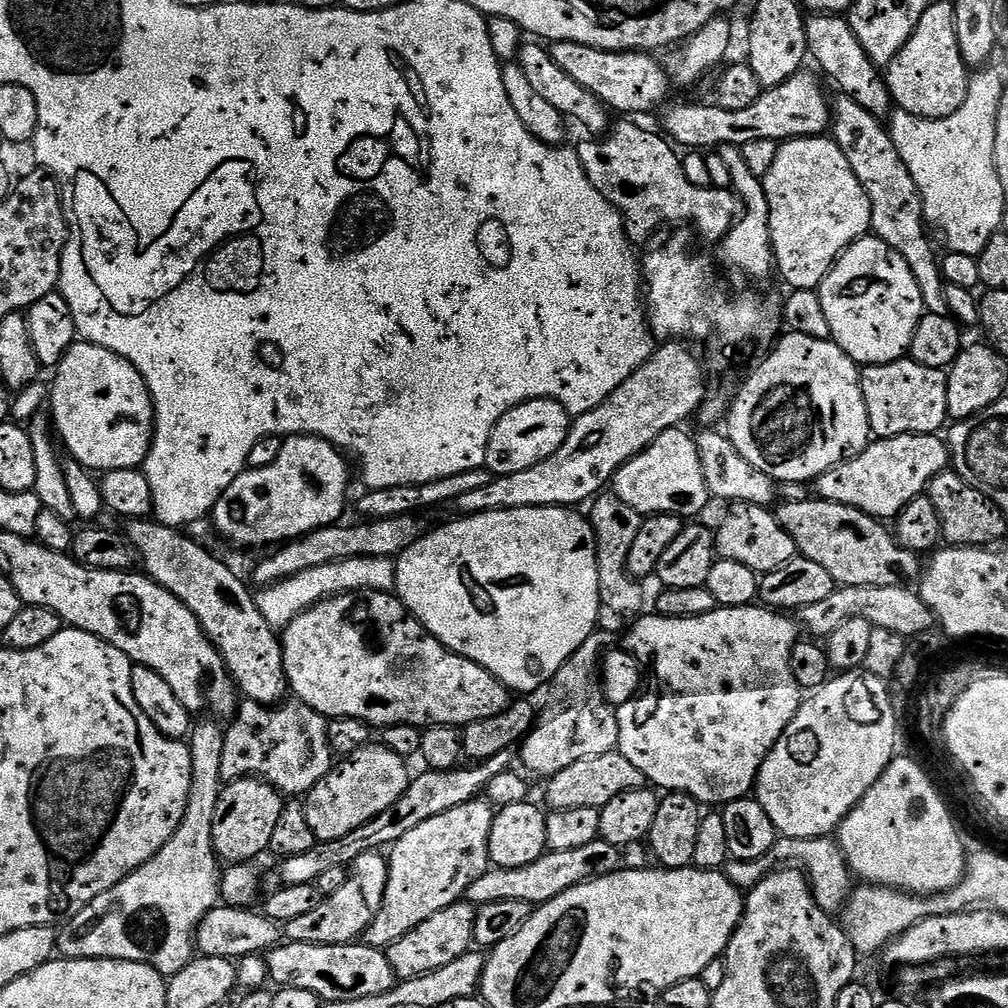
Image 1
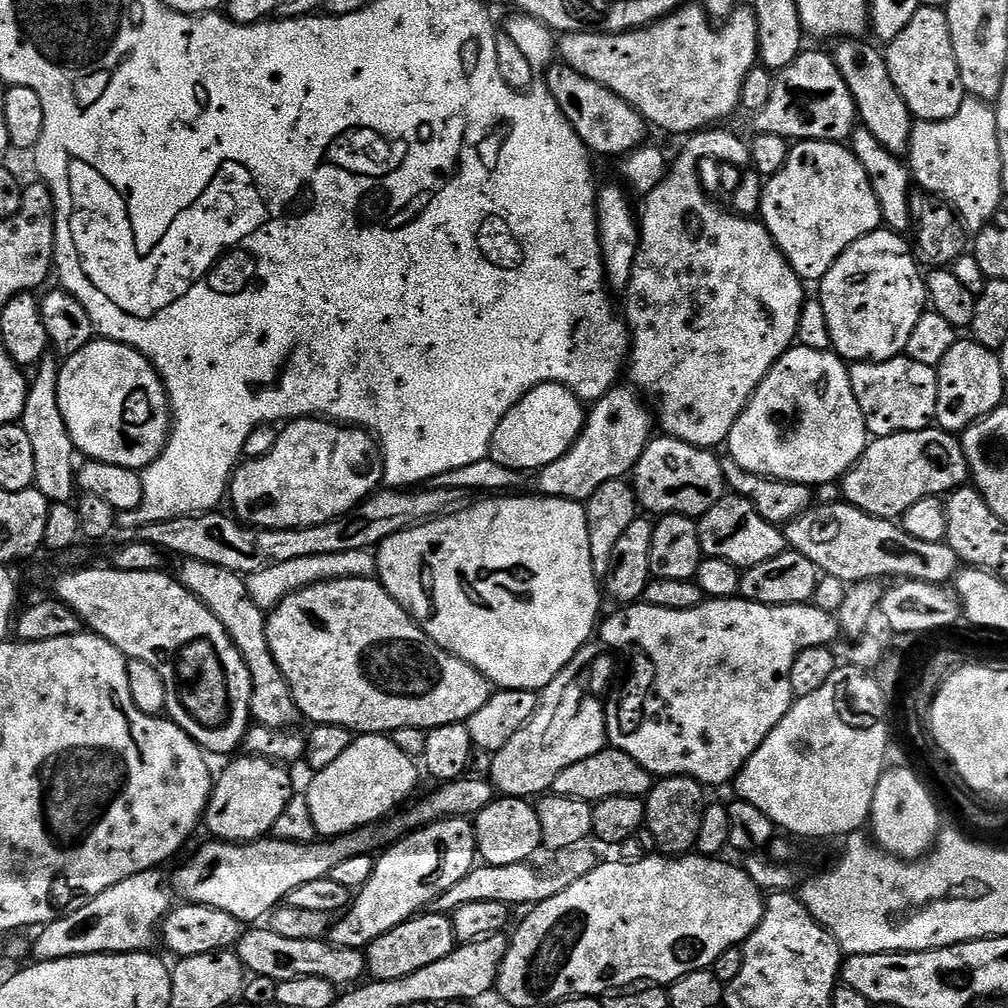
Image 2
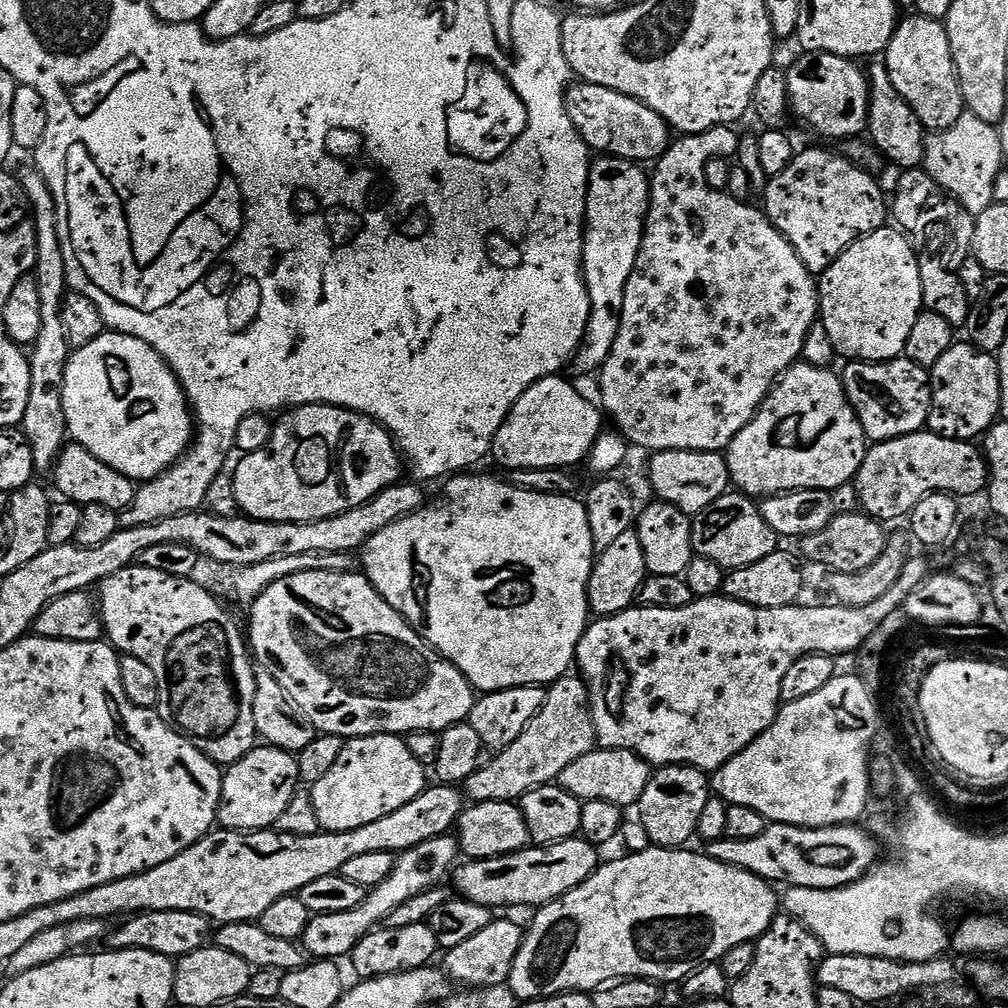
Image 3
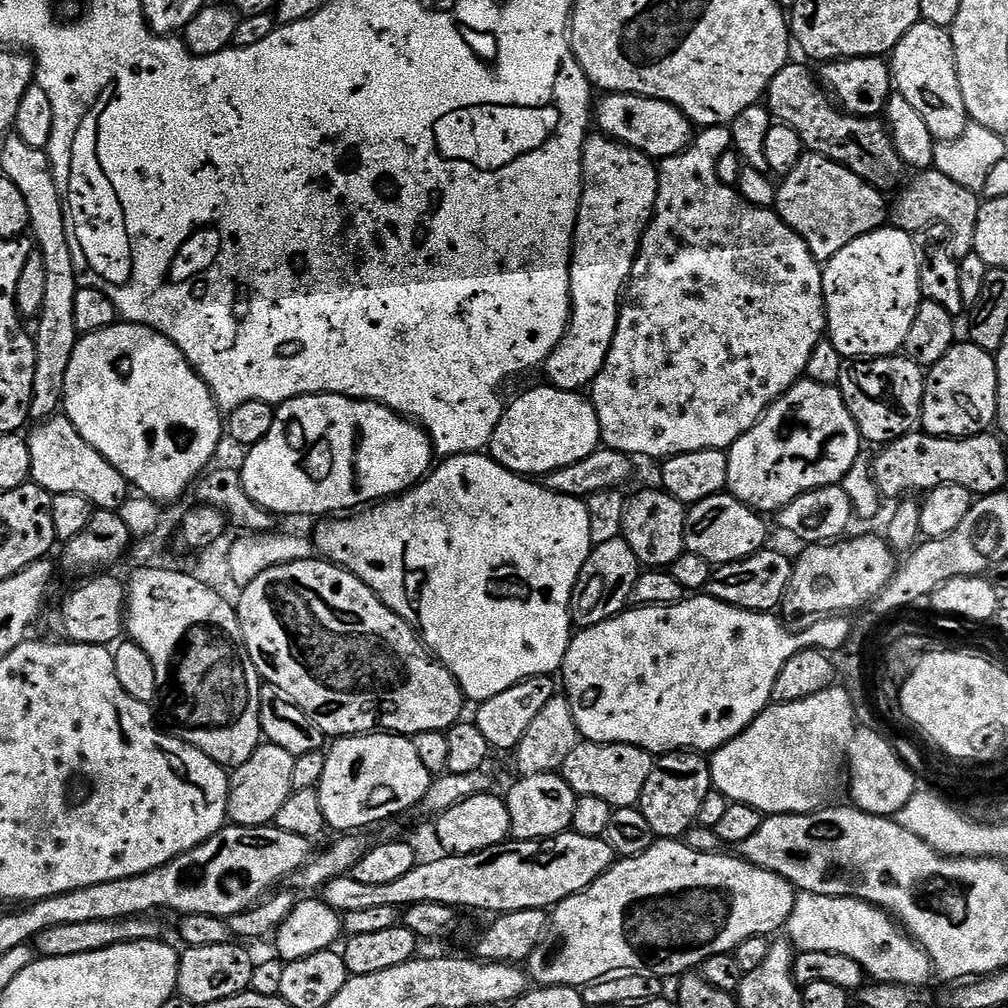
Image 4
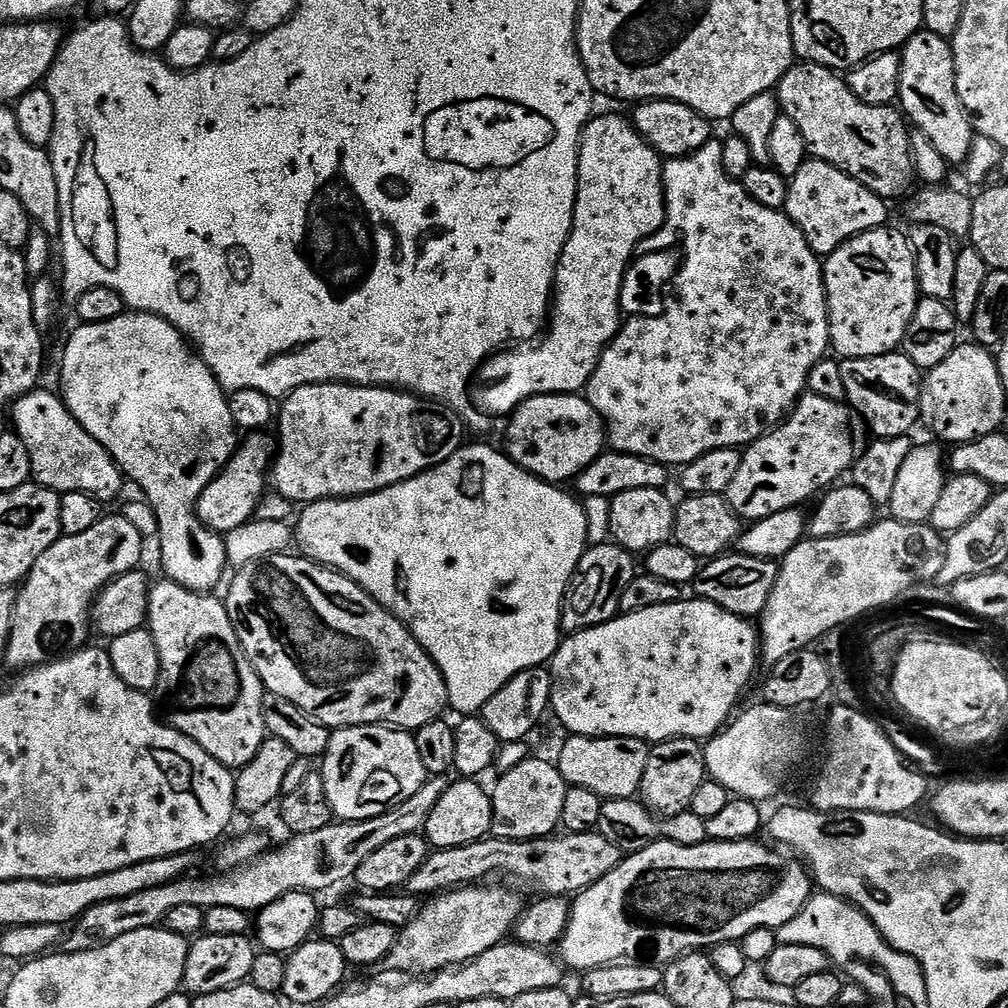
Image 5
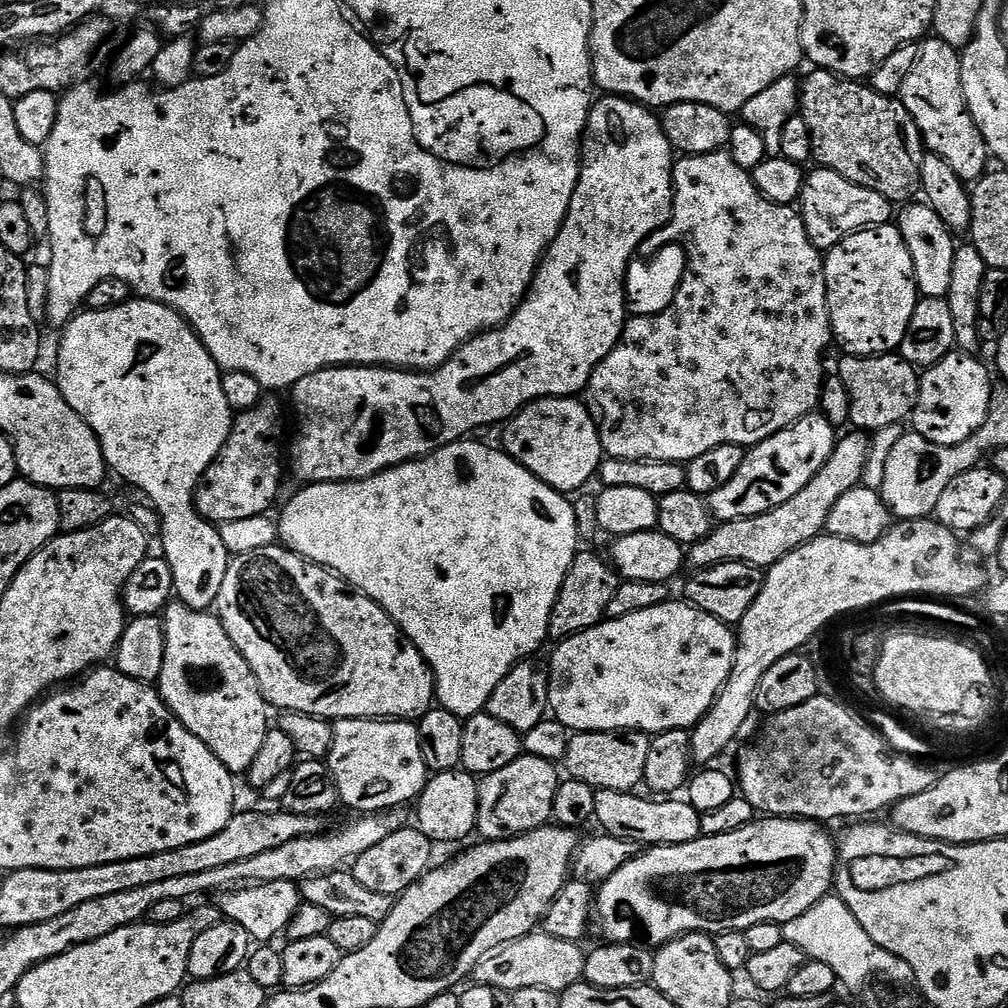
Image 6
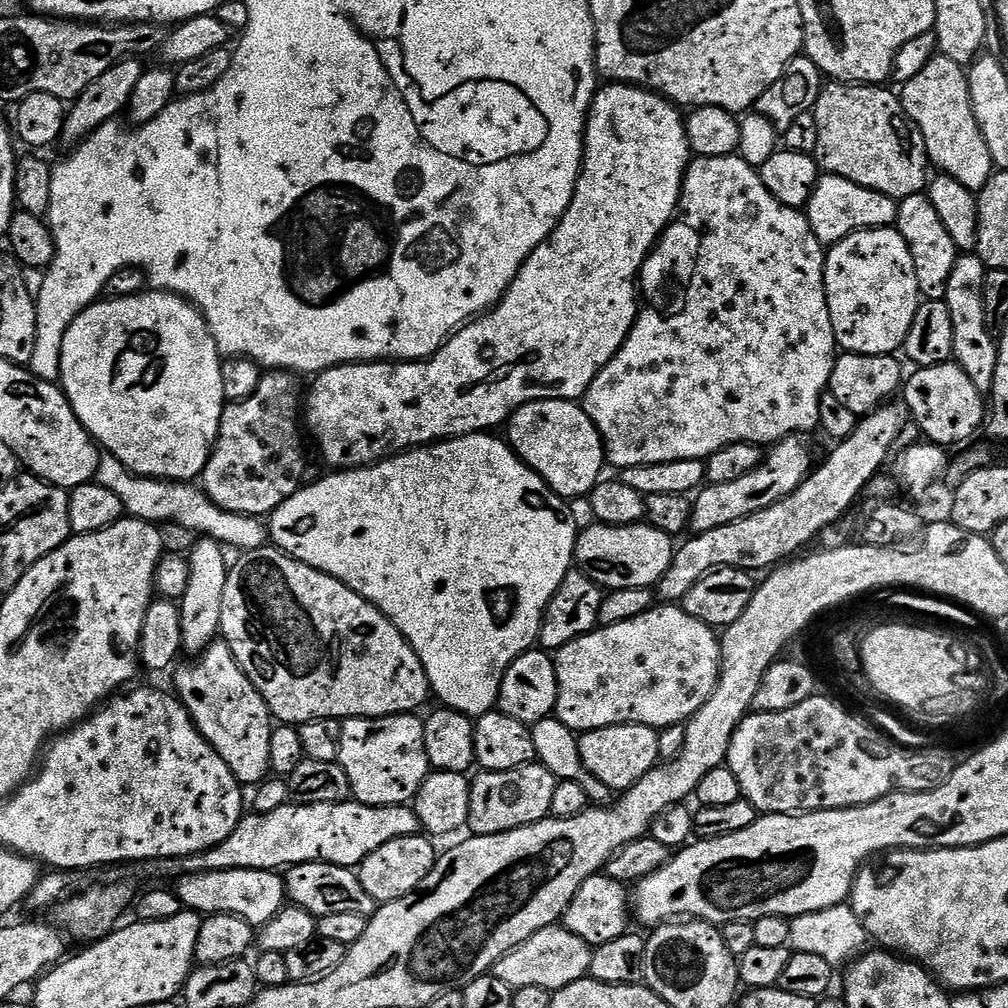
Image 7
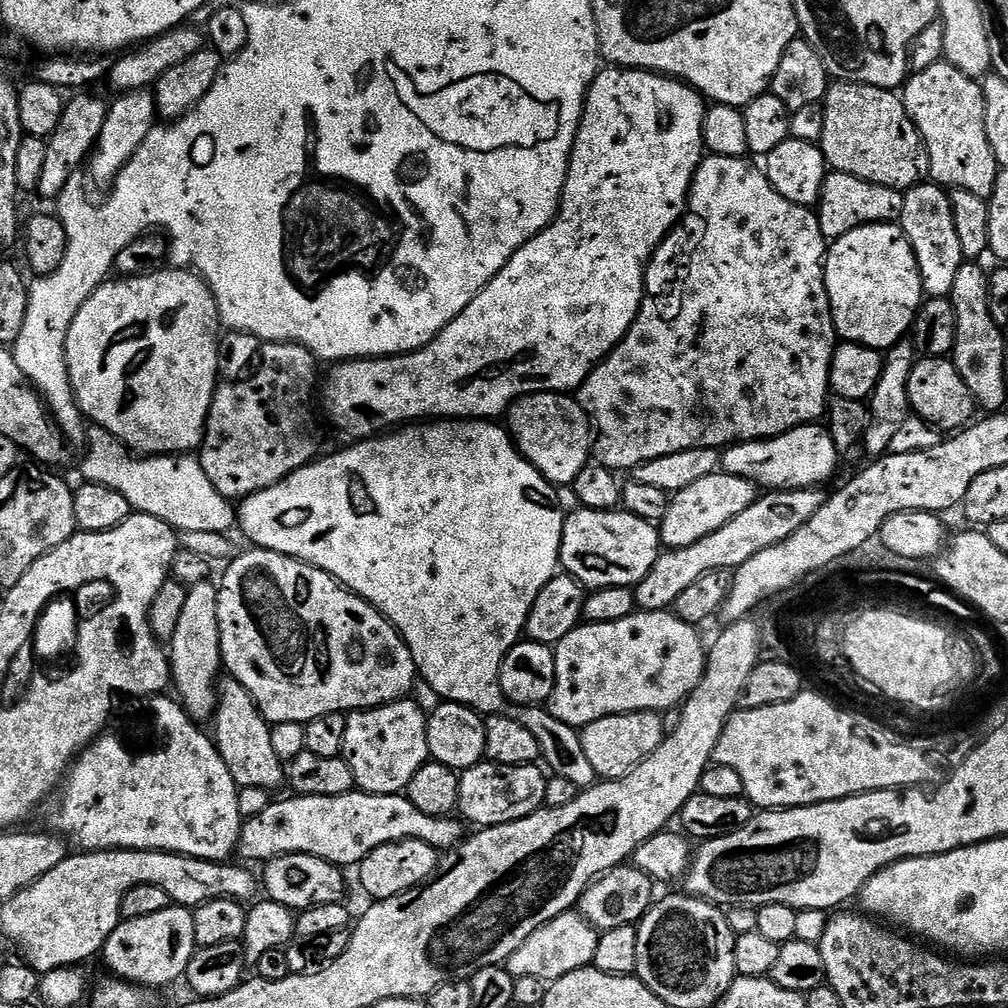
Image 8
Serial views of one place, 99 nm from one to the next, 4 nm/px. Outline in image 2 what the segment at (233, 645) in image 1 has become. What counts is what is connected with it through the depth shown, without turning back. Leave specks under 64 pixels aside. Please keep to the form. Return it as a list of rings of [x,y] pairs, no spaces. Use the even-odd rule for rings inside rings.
[[[184,560],[181,565],[180,572],[178,571],[180,583],[208,607],[210,614],[214,614],[218,622],[222,622],[226,634],[230,634],[234,646],[240,651],[250,670],[252,720],[262,728],[295,729],[296,723],[301,723],[302,720],[300,708],[294,702],[294,694],[282,670],[278,670],[278,662],[274,662],[274,654],[270,654],[270,642],[266,638],[266,612],[256,605],[254,598],[250,598],[245,577],[210,562]]]

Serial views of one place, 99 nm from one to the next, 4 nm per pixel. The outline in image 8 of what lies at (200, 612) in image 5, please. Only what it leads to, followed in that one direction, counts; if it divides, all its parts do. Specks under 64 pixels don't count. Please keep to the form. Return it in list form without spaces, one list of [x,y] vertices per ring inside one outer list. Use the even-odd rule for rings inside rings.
[[[228,678],[219,685],[215,724],[216,749],[222,754],[222,762],[226,762],[226,770],[230,770],[237,788],[258,786],[276,790],[279,784],[285,783],[286,764],[278,758],[278,754],[274,754],[274,746],[270,742],[272,729],[254,698],[250,698],[248,691],[237,680]]]

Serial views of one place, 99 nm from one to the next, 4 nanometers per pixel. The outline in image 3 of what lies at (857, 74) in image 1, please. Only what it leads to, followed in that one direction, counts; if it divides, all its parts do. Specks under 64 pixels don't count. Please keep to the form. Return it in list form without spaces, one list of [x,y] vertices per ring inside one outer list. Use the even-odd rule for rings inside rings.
[[[883,62],[873,64],[876,65],[867,69],[868,89],[872,91],[867,135],[891,167],[893,164],[896,170],[919,168],[924,163],[925,126],[918,118],[918,114],[914,114],[910,102],[906,102],[906,98],[902,98],[902,94],[894,90],[894,82],[890,82],[890,74],[886,65]]]

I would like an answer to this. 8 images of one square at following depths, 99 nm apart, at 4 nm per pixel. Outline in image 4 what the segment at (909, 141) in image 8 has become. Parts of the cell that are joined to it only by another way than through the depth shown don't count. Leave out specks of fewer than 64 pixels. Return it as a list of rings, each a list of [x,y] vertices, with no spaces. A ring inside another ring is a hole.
[[[789,62],[774,74],[766,93],[766,107],[773,121],[790,126],[790,130],[798,130],[806,142],[816,140],[815,151],[819,155],[846,166],[846,170],[858,174],[858,178],[870,186],[889,190],[906,175],[902,158],[898,158],[898,150],[894,150],[887,123],[875,116],[851,116],[841,110],[818,83],[814,72],[804,64]]]

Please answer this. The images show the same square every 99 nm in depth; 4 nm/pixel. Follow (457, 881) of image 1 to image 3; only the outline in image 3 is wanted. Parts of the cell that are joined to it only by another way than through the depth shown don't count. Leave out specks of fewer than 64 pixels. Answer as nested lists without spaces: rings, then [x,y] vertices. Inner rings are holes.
[[[449,834],[447,836],[439,836],[433,840],[422,842],[418,846],[414,846],[410,850],[399,853],[396,857],[396,868],[391,874],[381,882],[377,888],[371,889],[365,895],[364,901],[359,904],[354,910],[342,910],[342,914],[330,914],[329,912],[322,912],[313,915],[309,919],[306,930],[302,937],[302,947],[309,957],[317,960],[334,960],[339,961],[340,956],[347,957],[354,950],[354,946],[358,946],[358,942],[371,932],[373,928],[377,927],[382,921],[387,919],[390,910],[394,910],[397,906],[402,906],[402,902],[406,902],[414,894],[422,894],[426,890],[437,887],[441,883],[440,880],[444,875],[451,873],[457,867],[458,859],[461,855],[459,843],[455,835]]]

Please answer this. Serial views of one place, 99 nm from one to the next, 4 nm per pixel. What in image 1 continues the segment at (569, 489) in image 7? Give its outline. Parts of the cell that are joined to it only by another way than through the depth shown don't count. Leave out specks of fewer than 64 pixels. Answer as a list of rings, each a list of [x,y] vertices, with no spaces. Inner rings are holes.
[[[528,400],[525,404],[514,406],[506,414],[502,414],[490,434],[484,468],[493,477],[518,474],[518,470],[530,470],[530,466],[546,462],[546,458],[550,458],[550,454],[554,454],[558,446],[566,442],[569,427],[567,410],[553,400]]]

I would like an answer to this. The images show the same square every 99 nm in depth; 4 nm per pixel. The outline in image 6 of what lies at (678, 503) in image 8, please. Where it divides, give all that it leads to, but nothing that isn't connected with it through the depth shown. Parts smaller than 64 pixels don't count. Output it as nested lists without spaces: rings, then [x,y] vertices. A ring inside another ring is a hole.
[[[814,411],[762,443],[751,445],[742,466],[738,466],[738,474],[734,474],[722,490],[714,490],[714,494],[707,496],[709,512],[717,521],[723,522],[745,520],[782,506],[798,494],[822,470],[822,466],[826,466],[837,439],[837,425],[830,423],[819,411]]]

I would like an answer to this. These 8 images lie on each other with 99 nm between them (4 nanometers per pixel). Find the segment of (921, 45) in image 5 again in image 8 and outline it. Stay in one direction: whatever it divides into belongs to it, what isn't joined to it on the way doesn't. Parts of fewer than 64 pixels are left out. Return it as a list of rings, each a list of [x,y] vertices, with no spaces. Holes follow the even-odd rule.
[[[941,62],[930,70],[912,72],[903,85],[902,99],[928,151],[931,179],[948,190],[991,196],[998,165],[986,138],[983,87],[953,64]]]

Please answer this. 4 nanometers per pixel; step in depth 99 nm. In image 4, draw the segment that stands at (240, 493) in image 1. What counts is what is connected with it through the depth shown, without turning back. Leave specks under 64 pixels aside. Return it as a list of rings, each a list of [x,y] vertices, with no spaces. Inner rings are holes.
[[[310,394],[290,398],[276,408],[274,426],[262,442],[247,449],[244,465],[238,468],[242,486],[258,507],[277,518],[348,514],[373,502],[383,502],[407,492],[420,483],[434,467],[432,439],[414,420],[400,416],[385,404],[355,400],[342,394]]]

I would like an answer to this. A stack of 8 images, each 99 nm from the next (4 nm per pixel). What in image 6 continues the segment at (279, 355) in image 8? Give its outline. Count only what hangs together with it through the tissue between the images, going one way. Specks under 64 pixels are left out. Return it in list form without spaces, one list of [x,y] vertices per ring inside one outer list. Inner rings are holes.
[[[271,398],[265,399],[263,402],[259,404],[257,408],[252,408],[249,411],[239,413],[232,421],[232,429],[230,430],[230,434],[228,435],[228,441],[226,442],[226,446],[222,448],[220,453],[218,454],[218,458],[216,461],[211,464],[210,467],[206,470],[206,474],[200,479],[200,485],[198,486],[198,490],[196,491],[196,510],[199,512],[200,517],[203,520],[209,520],[212,524],[217,526],[221,526],[224,524],[232,523],[232,522],[242,522],[243,519],[246,518],[254,518],[255,516],[265,515],[269,511],[267,509],[271,506],[272,503],[276,500],[276,495],[280,492],[280,483],[284,480],[284,444],[280,439],[284,436],[284,412],[279,408],[278,405],[275,404]]]

